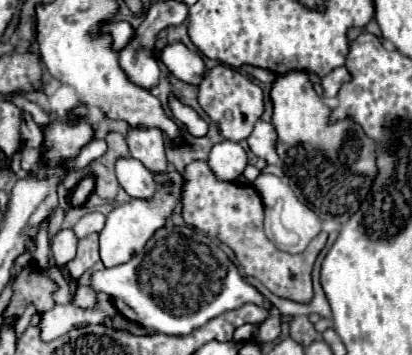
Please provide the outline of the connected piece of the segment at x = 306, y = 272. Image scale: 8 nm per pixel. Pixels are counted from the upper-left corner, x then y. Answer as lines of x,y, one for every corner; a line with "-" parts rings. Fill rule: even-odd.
193,161
183,171
183,219
187,225
217,237
233,249
245,275
259,279
273,295
285,297
297,303
307,303
313,297
311,269
327,241
327,233
321,231
309,245
307,251
291,255
279,251
263,233
263,203
253,185
241,185
233,181
219,181
205,161

